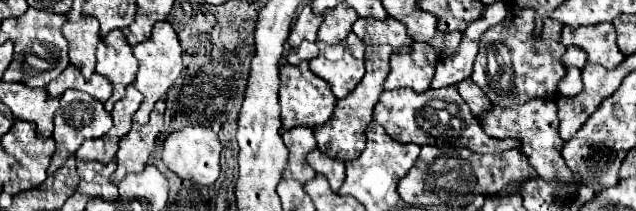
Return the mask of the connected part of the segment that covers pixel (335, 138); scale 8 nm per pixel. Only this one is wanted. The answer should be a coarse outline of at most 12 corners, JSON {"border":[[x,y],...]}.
{"border":[[367,46],[365,76],[315,128],[317,148],[353,160],[365,148],[391,46]]}

